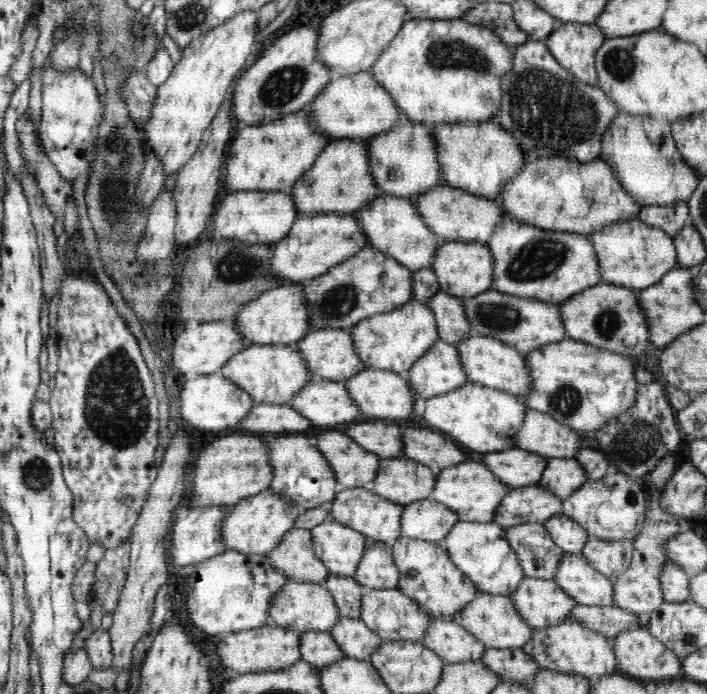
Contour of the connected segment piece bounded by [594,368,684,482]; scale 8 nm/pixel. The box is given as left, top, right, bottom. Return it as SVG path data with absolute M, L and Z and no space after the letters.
M644 368L634 369L637 393L634 404L617 417L611 418L602 430L594 434L597 450L610 463L612 470L627 474L630 478L644 481L650 470L660 462L664 456L673 454L676 446L684 439L677 425L675 409L670 404L662 386L654 380L650 372Z

